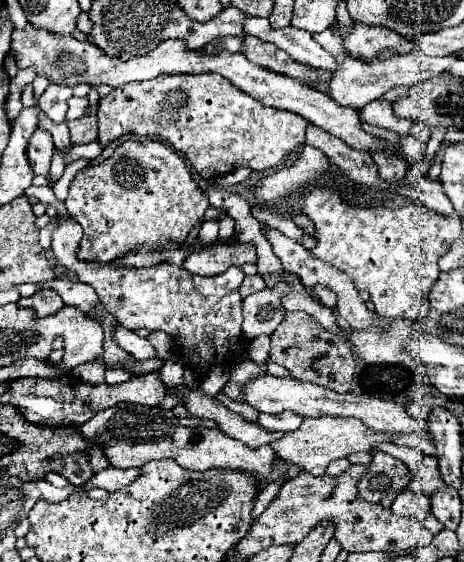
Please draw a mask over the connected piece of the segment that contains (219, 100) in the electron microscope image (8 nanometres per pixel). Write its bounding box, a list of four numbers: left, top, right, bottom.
[97,73,307,179]

